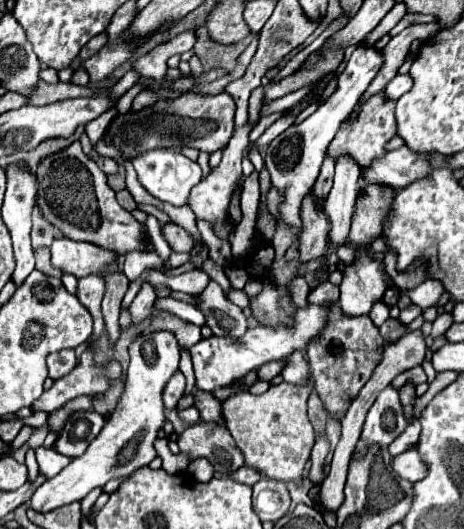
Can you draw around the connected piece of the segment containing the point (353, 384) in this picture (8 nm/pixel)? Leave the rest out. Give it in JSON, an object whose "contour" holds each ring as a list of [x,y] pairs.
{"contour":[[[339,306],[331,308],[327,326],[307,344],[307,360],[313,372],[315,392],[325,404],[329,418],[343,418],[347,406],[351,406],[359,390],[365,386],[367,378],[371,378],[375,366],[379,364],[379,358],[383,356],[383,350],[385,340],[367,314],[359,318],[343,318],[343,314],[339,314]]]}

